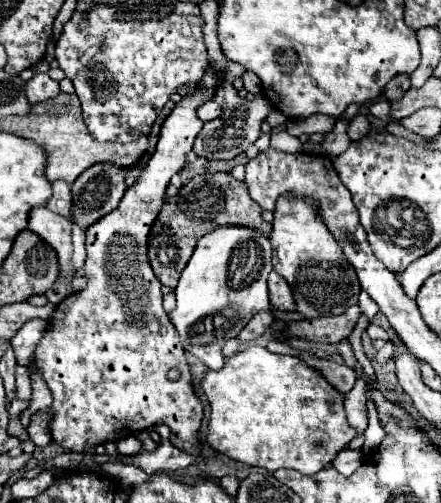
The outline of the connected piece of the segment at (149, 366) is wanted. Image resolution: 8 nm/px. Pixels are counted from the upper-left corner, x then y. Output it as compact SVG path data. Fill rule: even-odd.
M208 66L206 72L204 72L204 78L202 78L200 84L198 84L198 88L196 88L192 94L184 96L184 98L174 106L174 110L168 114L168 118L164 120L162 130L160 130L160 140L158 140L158 146L156 146L154 156L150 158L150 162L146 164L146 168L140 172L138 180L126 190L126 194L124 194L124 198L120 200L118 208L112 210L110 214L106 214L104 218L100 218L100 222L92 224L92 226L86 230L86 264L84 264L84 270L86 270L88 286L86 286L82 292L74 292L72 296L68 296L64 302L60 302L60 304L56 306L56 314L54 314L54 318L50 320L50 326L48 326L48 330L46 330L46 334L44 334L44 338L42 338L42 342L40 342L38 348L36 348L34 366L44 374L44 380L46 380L46 384L48 384L48 388L52 390L52 396L54 396L54 406L52 406L54 412L52 412L52 420L50 420L52 440L58 442L62 448L66 448L66 450L70 450L70 452L86 452L90 446L98 446L98 444L106 444L106 442L118 442L120 438L132 436L132 434L136 434L136 432L140 432L140 430L146 430L146 428L150 428L150 426L156 426L156 424L166 424L166 426L172 430L172 444L174 444L176 448L180 448L180 450L184 450L184 452L188 452L188 454L198 454L198 452L200 452L198 430L200 430L202 418L204 418L204 404L200 402L200 398L198 398L196 392L194 392L190 366L188 366L188 362L186 362L186 358L184 358L184 348L182 348L182 344L180 344L180 338L178 338L178 334L176 334L172 322L168 320L168 316L166 316L166 312L164 312L164 308L162 308L162 284L160 284L160 280L156 278L156 274L154 274L154 270L152 270L152 266L150 266L150 262L148 262L148 234L150 234L150 228L152 228L152 224L154 224L154 220L156 220L156 216L158 216L158 212L160 212L160 208L162 208L162 204L164 204L164 194L166 194L166 188L168 188L172 176L186 168L186 156L188 156L188 152L192 150L192 144L194 144L198 132L202 130L202 124L204 124L204 122L196 116L196 110L198 110L200 104L204 104L204 102L208 102L208 100L214 98L216 86L220 86L220 82L222 82L222 80L220 80L218 70L216 70L214 66ZM172 368L180 370L180 380L176 380L176 382L170 382L170 380L166 378L168 370L172 370Z

